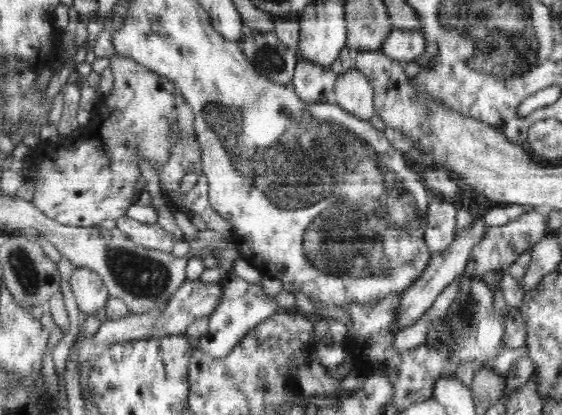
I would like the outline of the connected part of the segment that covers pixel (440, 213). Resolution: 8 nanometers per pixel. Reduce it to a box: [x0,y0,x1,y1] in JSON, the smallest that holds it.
[425,199,458,254]

